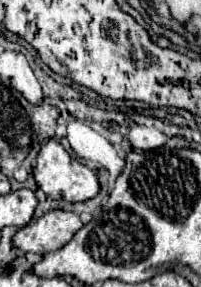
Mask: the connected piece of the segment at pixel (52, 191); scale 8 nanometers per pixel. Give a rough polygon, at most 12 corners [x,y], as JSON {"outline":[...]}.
{"outline":[[58,139],[38,153],[34,179],[50,199],[88,201],[98,177]]}

